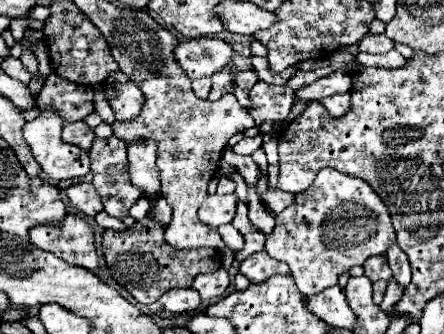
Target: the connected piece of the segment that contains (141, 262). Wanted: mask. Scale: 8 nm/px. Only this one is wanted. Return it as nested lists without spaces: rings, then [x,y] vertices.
[[[146,217],[124,231],[106,229],[102,235],[102,251],[110,275],[142,305],[154,303],[168,289],[192,287],[196,275],[214,273],[222,267],[218,249],[172,249],[172,245],[164,241],[164,225],[152,217]]]

